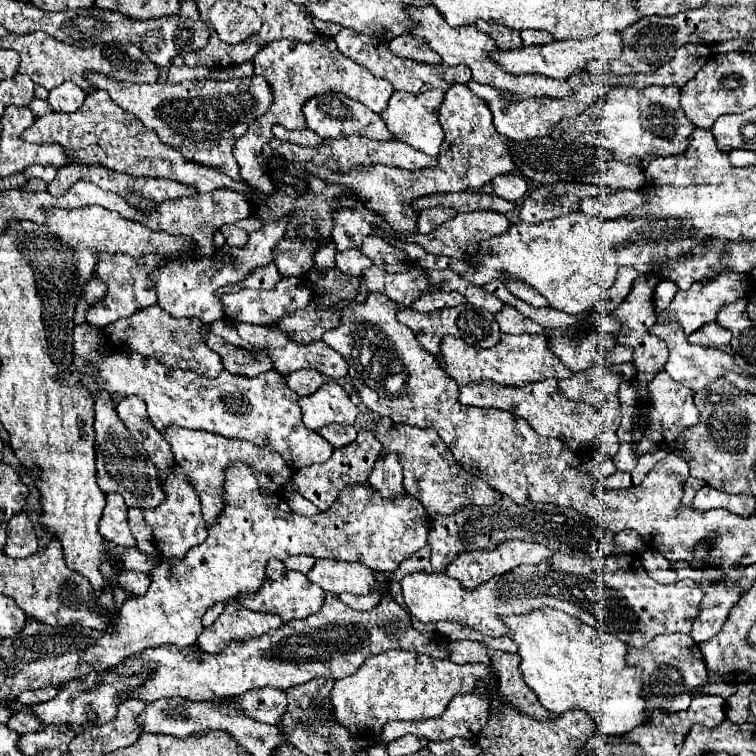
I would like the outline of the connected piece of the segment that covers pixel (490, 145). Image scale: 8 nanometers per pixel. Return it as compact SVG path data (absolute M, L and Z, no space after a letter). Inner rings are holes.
M455 83L447 93L445 101L439 109L439 121L445 133L441 153L437 155L437 165L421 171L397 169L389 165L373 165L373 167L351 167L347 173L337 173L327 167L315 165L311 161L299 163L305 173L313 173L323 181L333 181L345 185L345 189L353 191L363 207L373 211L377 217L387 221L397 235L413 235L417 233L419 213L413 209L413 201L433 193L455 193L467 191L475 187L483 187L495 175L511 173L517 169L511 151L511 139L501 137L493 125L491 111L485 101L473 95L467 85Z

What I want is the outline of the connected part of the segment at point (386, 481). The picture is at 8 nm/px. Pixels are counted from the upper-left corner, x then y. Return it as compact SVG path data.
M387 453L387 455L379 457L373 465L369 481L373 487L377 487L381 491L383 497L395 497L397 493L405 493L403 469L401 469L399 457L395 453Z

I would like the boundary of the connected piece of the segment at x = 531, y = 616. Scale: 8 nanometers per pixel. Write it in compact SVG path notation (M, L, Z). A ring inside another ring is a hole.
M553 607L535 609L523 615L501 617L501 621L509 627L509 637L519 647L517 653L523 659L519 669L523 673L525 683L535 691L535 695L539 697L541 705L547 711L559 715L563 711L579 707L593 717L597 731L607 735L621 735L645 723L647 705L641 695L641 669L627 665L625 661L627 645L617 641L613 633L607 633L607 635L599 633L597 629L585 625L581 619Z

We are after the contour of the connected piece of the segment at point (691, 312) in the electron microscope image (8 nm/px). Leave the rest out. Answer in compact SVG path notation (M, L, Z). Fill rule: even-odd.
M721 273L717 275L711 283L707 285L701 285L701 283L693 283L687 291L677 291L677 295L673 297L671 305L663 311L657 313L657 321L659 323L679 323L683 327L683 331L689 335L693 331L697 331L701 325L709 323L709 321L715 321L717 317L717 311L725 305L725 303L731 303L731 301L737 301L741 299L743 295L747 295L751 289L751 277L749 275L741 275L741 273ZM741 277L743 277L743 289L741 289Z

